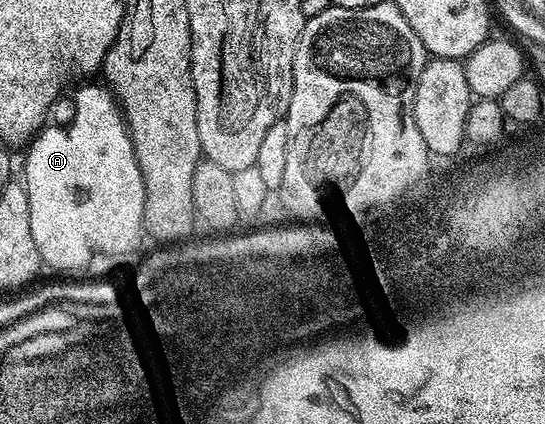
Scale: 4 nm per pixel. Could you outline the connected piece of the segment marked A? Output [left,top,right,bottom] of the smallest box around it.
[24,83,144,279]

